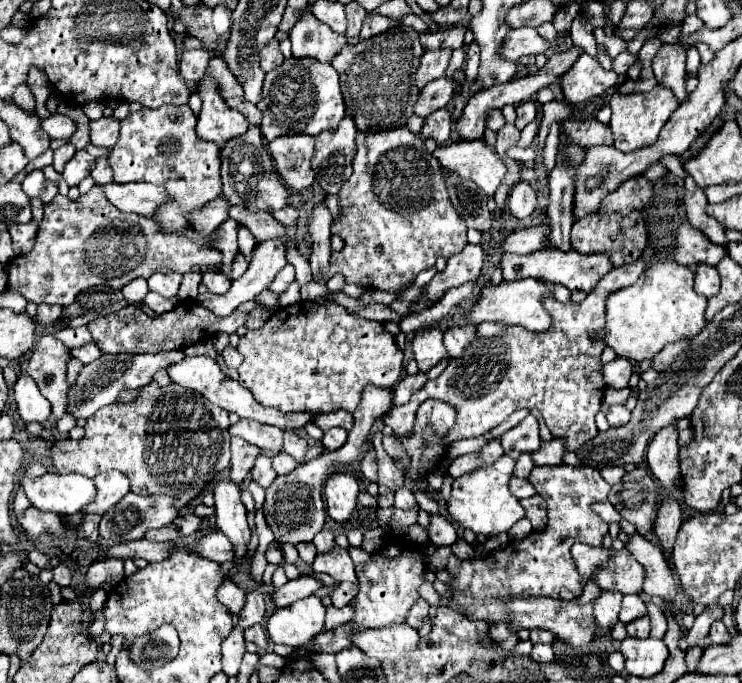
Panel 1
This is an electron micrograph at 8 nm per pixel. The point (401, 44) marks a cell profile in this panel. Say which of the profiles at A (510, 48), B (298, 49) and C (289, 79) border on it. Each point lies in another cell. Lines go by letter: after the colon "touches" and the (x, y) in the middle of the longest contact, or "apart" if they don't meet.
A: apart
B: touches (337, 52)
C: touches (339, 85)

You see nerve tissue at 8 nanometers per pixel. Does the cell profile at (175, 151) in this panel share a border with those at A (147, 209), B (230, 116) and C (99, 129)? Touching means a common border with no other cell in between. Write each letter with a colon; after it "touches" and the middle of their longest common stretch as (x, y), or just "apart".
A: touches (149, 183)
B: touches (204, 139)
C: touches (118, 135)

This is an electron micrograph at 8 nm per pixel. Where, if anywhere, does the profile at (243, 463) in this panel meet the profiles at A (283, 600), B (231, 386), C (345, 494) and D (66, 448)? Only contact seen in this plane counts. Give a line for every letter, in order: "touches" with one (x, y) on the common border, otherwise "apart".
A: apart
B: apart
C: apart
D: touches (230, 453)

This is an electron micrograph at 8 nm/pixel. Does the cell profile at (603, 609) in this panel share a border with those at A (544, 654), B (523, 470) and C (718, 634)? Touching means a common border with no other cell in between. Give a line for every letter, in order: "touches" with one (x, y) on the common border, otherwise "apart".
A: apart
B: apart
C: apart

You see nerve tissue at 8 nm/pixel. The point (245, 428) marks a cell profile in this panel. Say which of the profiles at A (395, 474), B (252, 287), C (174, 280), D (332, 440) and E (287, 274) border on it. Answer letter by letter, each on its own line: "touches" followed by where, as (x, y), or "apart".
A: apart
B: apart
C: apart
D: apart
E: apart

